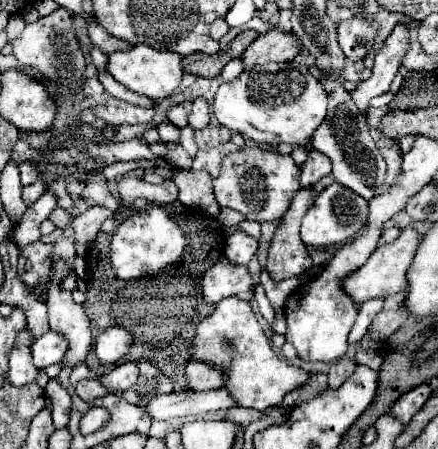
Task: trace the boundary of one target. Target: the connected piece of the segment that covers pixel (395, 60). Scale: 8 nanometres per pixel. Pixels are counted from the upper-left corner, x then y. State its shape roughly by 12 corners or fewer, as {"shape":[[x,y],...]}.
{"shape":[[399,22],[375,54],[371,78],[353,92],[365,114],[369,100],[389,92],[415,22]]}

